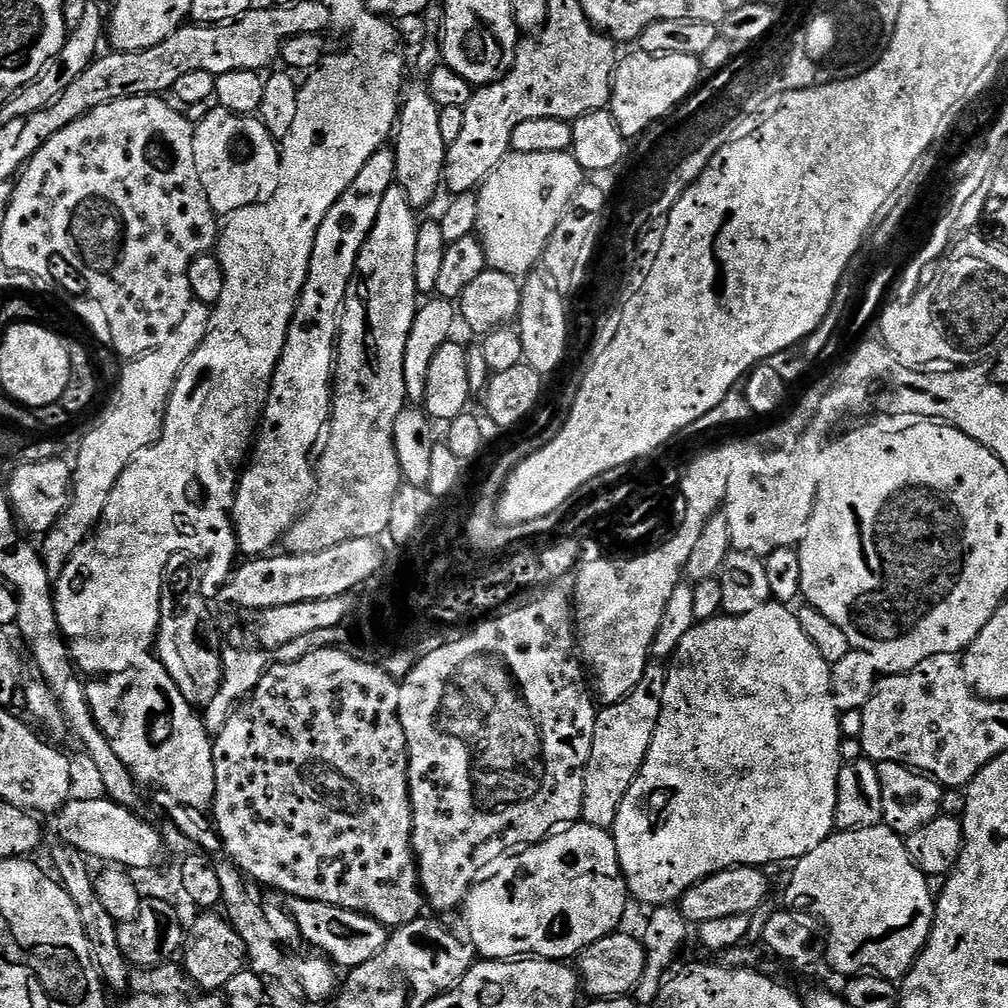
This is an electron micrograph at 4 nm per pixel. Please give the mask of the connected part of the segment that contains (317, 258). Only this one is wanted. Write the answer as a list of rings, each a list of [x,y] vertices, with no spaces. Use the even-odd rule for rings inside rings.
[[[383,148],[371,156],[370,161],[366,162],[366,166],[358,172],[357,178],[354,178],[350,186],[341,194],[337,202],[334,202],[334,206],[328,211],[328,217],[322,226],[318,226],[318,234],[314,238],[314,250],[312,251],[312,257],[310,258],[310,266],[308,267],[308,277],[304,283],[304,289],[300,295],[300,300],[296,304],[296,312],[292,315],[292,321],[290,322],[290,330],[286,334],[286,346],[282,350],[280,355],[280,361],[276,367],[276,373],[272,375],[272,388],[268,392],[268,405],[264,407],[263,417],[258,425],[258,435],[254,440],[254,447],[250,452],[250,459],[247,461],[246,467],[241,471],[238,477],[238,483],[236,486],[236,501],[232,504],[232,523],[235,524],[236,540],[239,544],[239,551],[246,554],[248,558],[259,558],[265,554],[271,553],[276,543],[283,541],[287,537],[288,531],[291,530],[291,526],[300,517],[300,511],[308,500],[311,499],[311,479],[310,472],[313,464],[311,460],[311,454],[315,451],[316,445],[319,444],[324,435],[324,427],[327,424],[328,415],[330,415],[328,397],[332,390],[333,378],[332,367],[329,365],[329,360],[332,360],[331,346],[333,344],[334,334],[337,333],[338,319],[336,317],[336,311],[342,305],[342,298],[345,291],[353,287],[354,277],[357,275],[356,271],[356,259],[358,254],[362,250],[362,246],[366,242],[366,238],[370,234],[370,230],[374,226],[376,221],[376,215],[378,214],[379,207],[382,206],[382,199],[385,198],[386,190],[393,187],[395,183],[396,174],[396,155],[388,148]]]

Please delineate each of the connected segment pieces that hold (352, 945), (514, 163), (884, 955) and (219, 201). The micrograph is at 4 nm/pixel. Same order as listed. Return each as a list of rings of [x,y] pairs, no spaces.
[[[289,897],[287,902],[301,936],[341,969],[351,970],[368,962],[388,941],[389,929],[360,912],[332,907],[329,903],[314,902],[312,899]]]
[[[509,151],[478,189],[478,239],[484,245],[485,265],[493,272],[523,278],[543,261],[547,240],[566,206],[574,198],[586,172],[571,151],[518,153]]]
[[[885,826],[853,832],[836,830],[822,846],[814,846],[810,854],[795,861],[793,868],[783,907],[796,914],[813,912],[828,927],[828,964],[834,971],[841,972],[844,978],[869,972],[893,982],[908,975],[928,941],[936,905],[934,892],[928,889],[929,877],[910,858],[905,837]]]
[[[216,106],[213,107],[213,112],[208,112],[201,118],[200,124],[195,125],[192,137],[194,138],[194,158],[196,159],[196,165],[198,166],[198,174],[200,175],[200,181],[202,186],[206,190],[208,195],[208,201],[210,206],[218,214],[227,214],[229,212],[237,212],[242,210],[246,206],[254,206],[255,204],[264,204],[274,194],[274,190],[278,190],[280,185],[280,149],[281,145],[270,134],[270,130],[266,130],[266,126],[260,121],[259,115],[253,114],[251,116],[243,116],[237,112],[228,112],[225,108]]]

